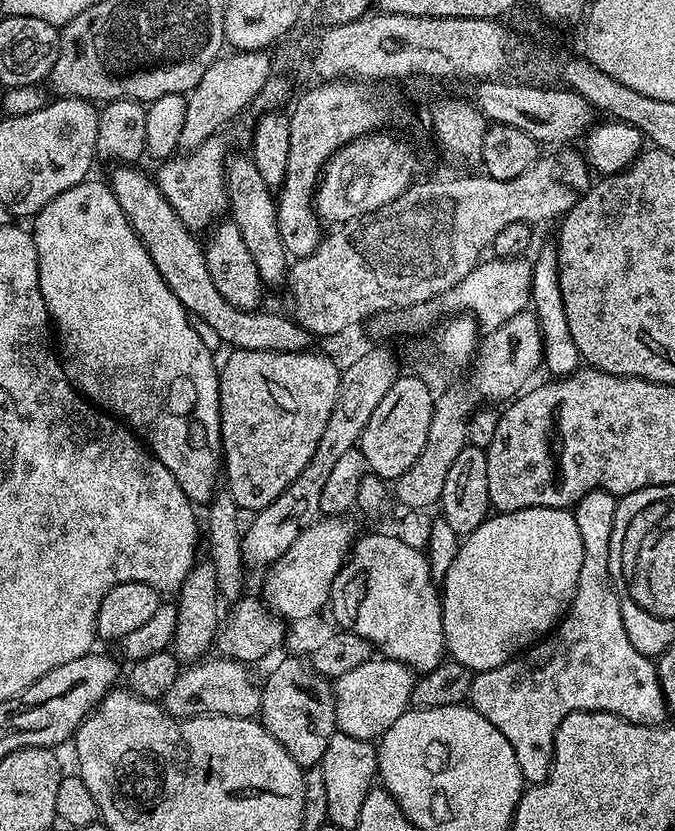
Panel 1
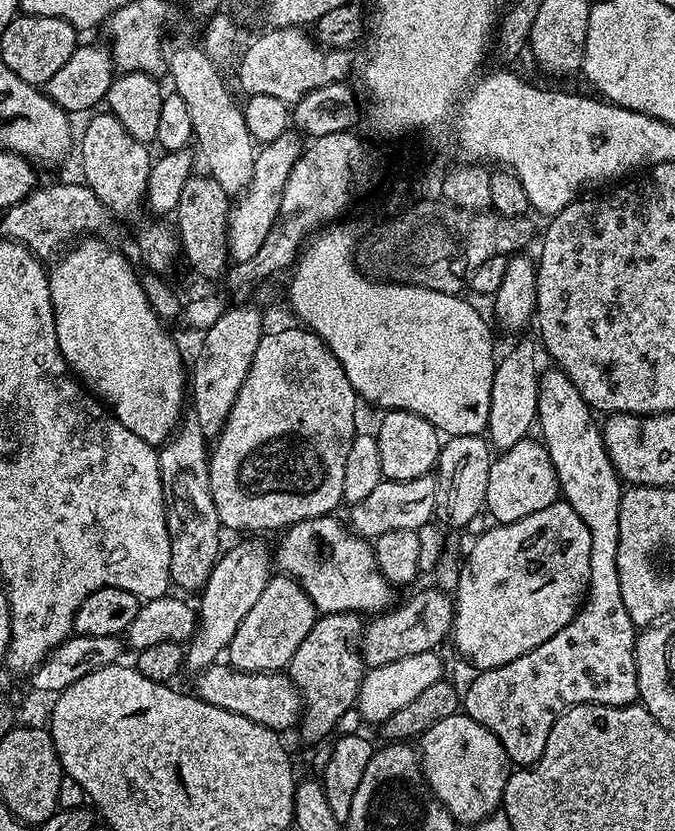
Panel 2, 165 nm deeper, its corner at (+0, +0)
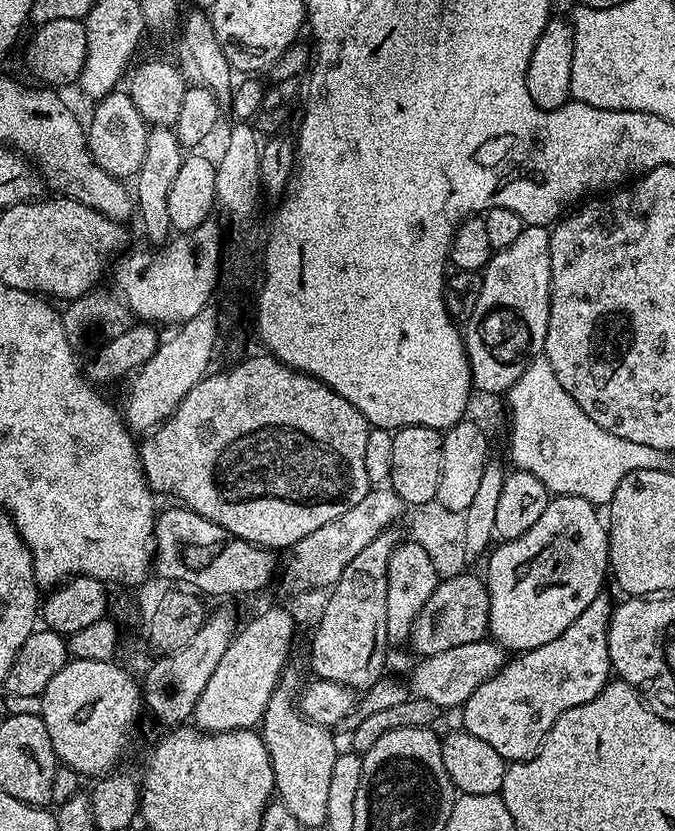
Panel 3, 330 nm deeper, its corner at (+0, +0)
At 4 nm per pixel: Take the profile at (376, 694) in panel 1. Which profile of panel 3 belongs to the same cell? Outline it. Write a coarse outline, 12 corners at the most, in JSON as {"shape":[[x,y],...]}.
{"shape":[[487,639],[423,657],[413,697],[459,709],[506,663]]}

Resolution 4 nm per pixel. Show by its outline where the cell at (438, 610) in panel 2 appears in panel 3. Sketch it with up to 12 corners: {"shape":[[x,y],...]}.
{"shape":[[477,575],[441,579],[414,618],[417,657],[488,636]]}

